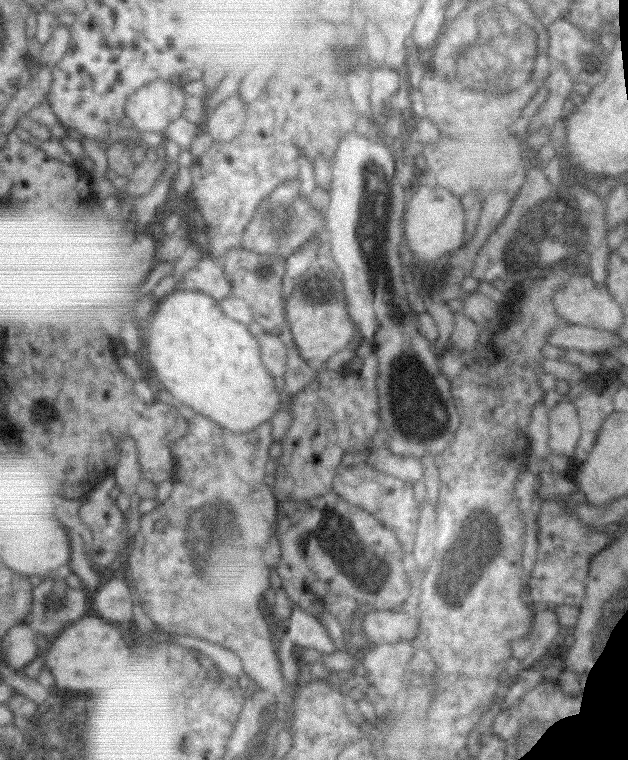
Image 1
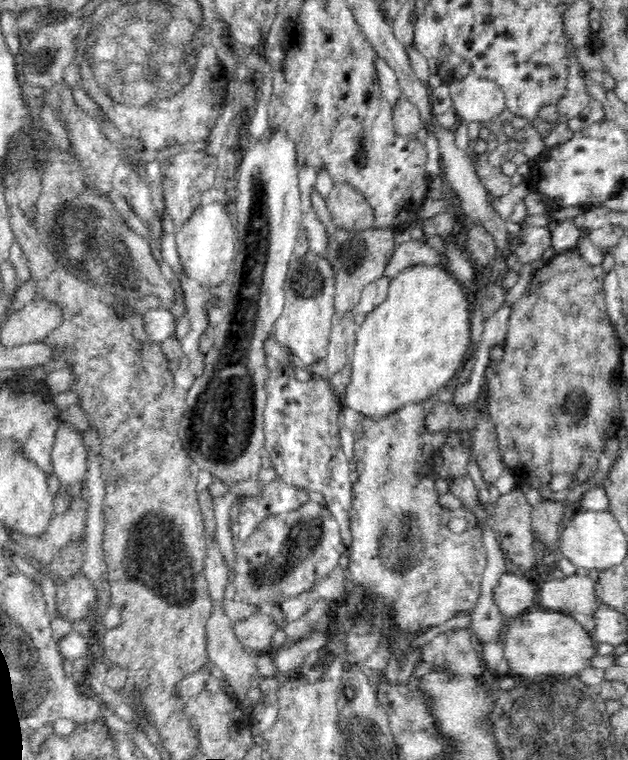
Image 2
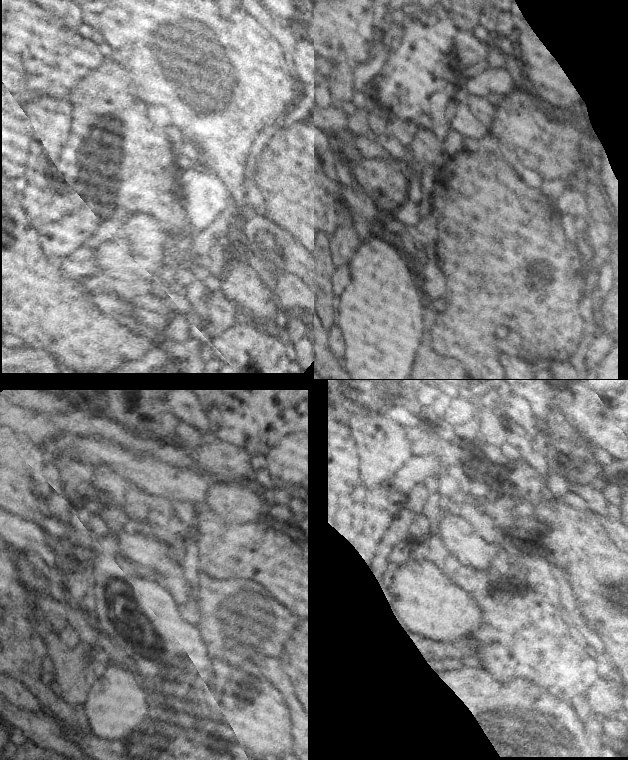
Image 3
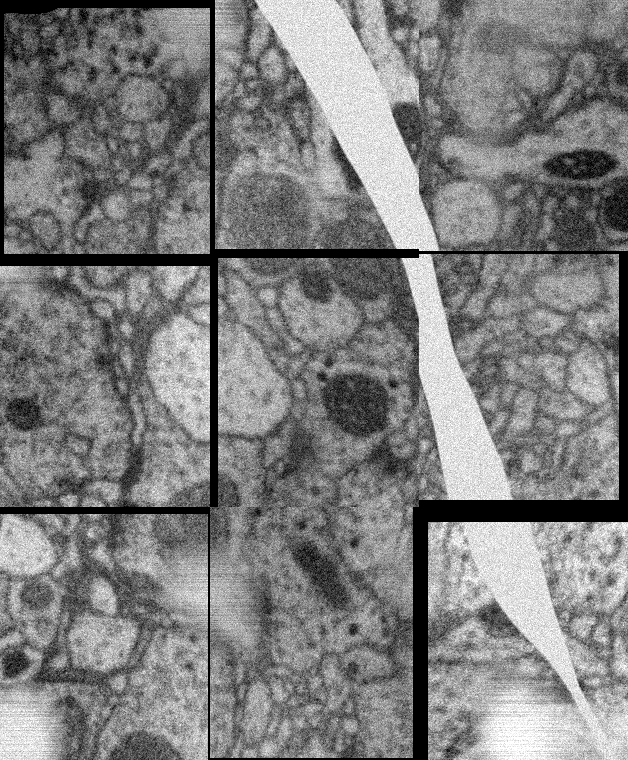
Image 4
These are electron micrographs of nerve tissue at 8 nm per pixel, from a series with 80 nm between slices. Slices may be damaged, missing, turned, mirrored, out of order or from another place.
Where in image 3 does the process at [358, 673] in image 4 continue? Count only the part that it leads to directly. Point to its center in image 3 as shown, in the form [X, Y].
[59, 240]

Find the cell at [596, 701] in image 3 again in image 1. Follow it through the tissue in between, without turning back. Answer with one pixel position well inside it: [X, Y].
[546, 625]

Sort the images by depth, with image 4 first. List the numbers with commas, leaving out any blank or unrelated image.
4, 3, 1, 2

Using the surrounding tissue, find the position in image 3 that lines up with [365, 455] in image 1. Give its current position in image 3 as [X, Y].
[30, 102]

